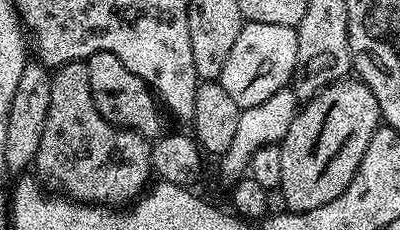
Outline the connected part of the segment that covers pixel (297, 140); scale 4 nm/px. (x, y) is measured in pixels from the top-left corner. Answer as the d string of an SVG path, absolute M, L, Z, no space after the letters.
M356 77L327 85L308 100L298 110L291 121L291 129L287 129L279 144L283 153L280 187L285 207L290 212L300 213L335 201L335 197L351 185L351 177L355 177L359 161L363 161L363 153L367 153L367 145L371 145L371 137L382 123L375 93Z

